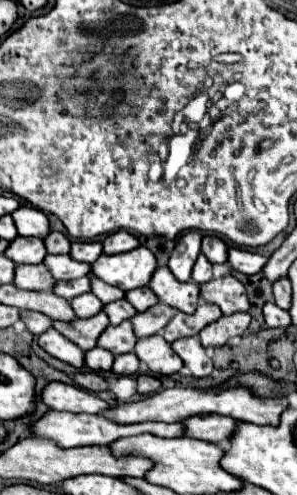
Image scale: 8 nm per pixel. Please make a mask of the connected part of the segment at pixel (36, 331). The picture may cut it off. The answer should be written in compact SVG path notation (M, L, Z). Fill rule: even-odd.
M23 311L21 321L27 325L27 331L31 331L33 335L41 335L53 325L51 319L47 319L43 313L37 313L37 311Z

